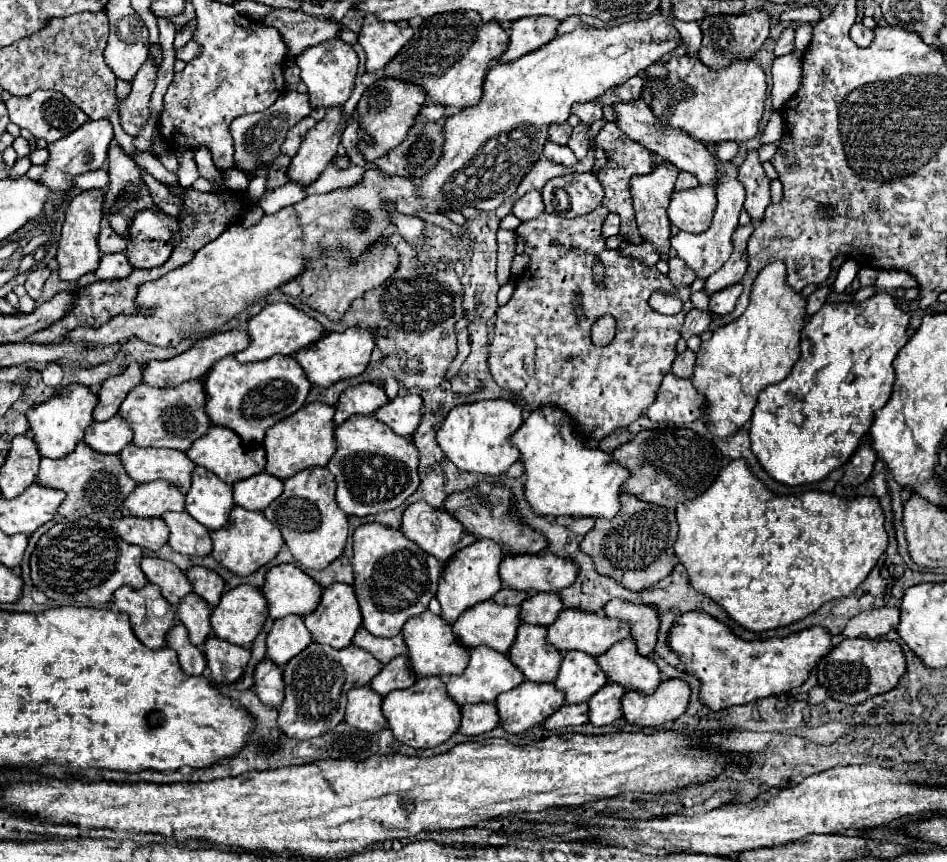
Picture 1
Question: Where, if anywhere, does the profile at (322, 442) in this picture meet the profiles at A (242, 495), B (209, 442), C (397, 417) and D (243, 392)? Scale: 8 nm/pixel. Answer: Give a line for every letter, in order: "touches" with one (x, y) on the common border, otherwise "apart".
A: touches (273, 475)
B: touches (265, 455)
C: apart
D: touches (282, 419)

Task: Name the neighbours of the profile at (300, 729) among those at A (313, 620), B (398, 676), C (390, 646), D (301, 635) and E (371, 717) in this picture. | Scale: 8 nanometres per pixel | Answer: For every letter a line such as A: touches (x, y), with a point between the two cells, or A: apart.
A: touches (331, 646)
B: touches (376, 675)
C: touches (369, 653)
D: touches (297, 654)
E: touches (346, 698)

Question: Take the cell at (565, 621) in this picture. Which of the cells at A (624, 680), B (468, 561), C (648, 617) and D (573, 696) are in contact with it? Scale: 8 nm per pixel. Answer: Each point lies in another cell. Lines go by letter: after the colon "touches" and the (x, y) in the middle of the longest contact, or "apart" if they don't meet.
A: touches (612, 645)
B: apart
C: touches (620, 620)
D: touches (581, 651)

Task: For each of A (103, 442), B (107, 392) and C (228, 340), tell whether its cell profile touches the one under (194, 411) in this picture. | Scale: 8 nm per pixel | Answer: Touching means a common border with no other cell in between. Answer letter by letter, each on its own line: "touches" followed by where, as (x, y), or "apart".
A: touches (129, 425)
B: touches (126, 395)
C: touches (171, 386)

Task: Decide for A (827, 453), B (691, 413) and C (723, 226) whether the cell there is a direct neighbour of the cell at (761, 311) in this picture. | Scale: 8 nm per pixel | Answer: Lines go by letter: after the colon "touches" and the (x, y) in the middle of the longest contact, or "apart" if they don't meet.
A: touches (786, 375)
B: touches (703, 395)
C: apart

